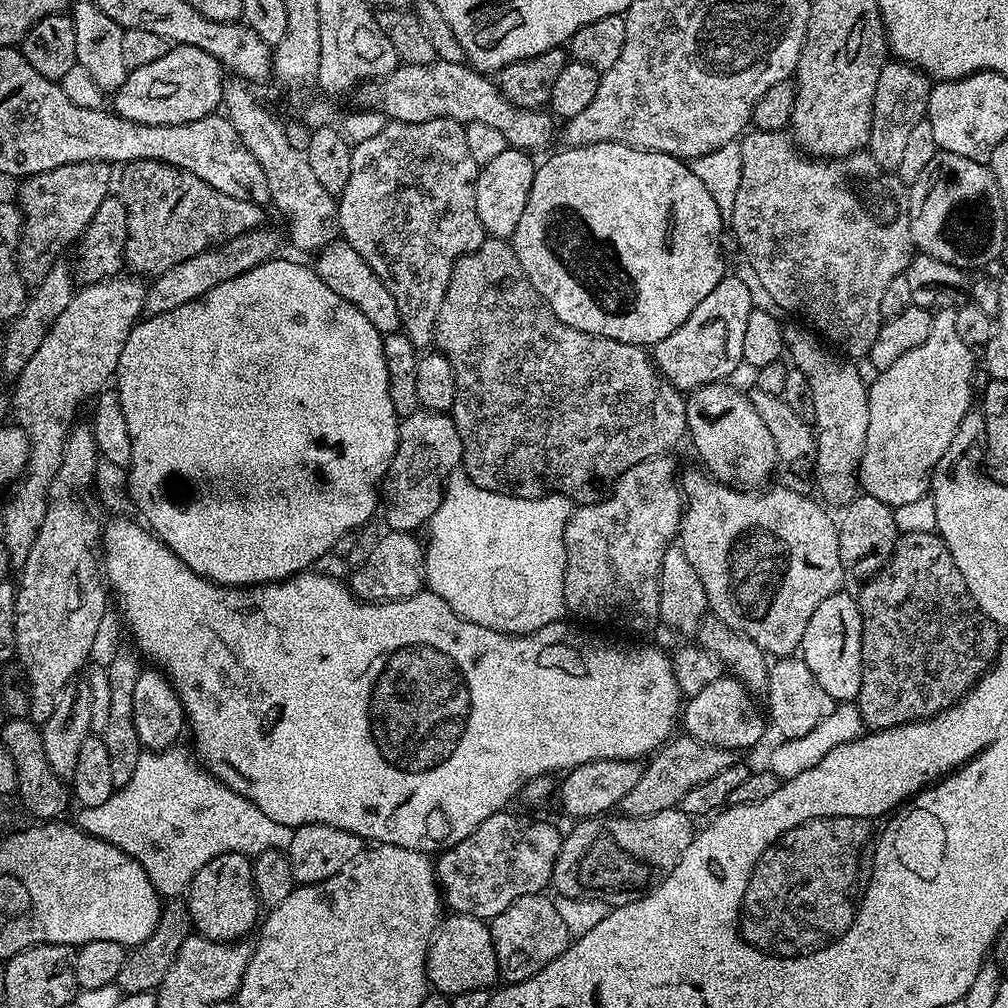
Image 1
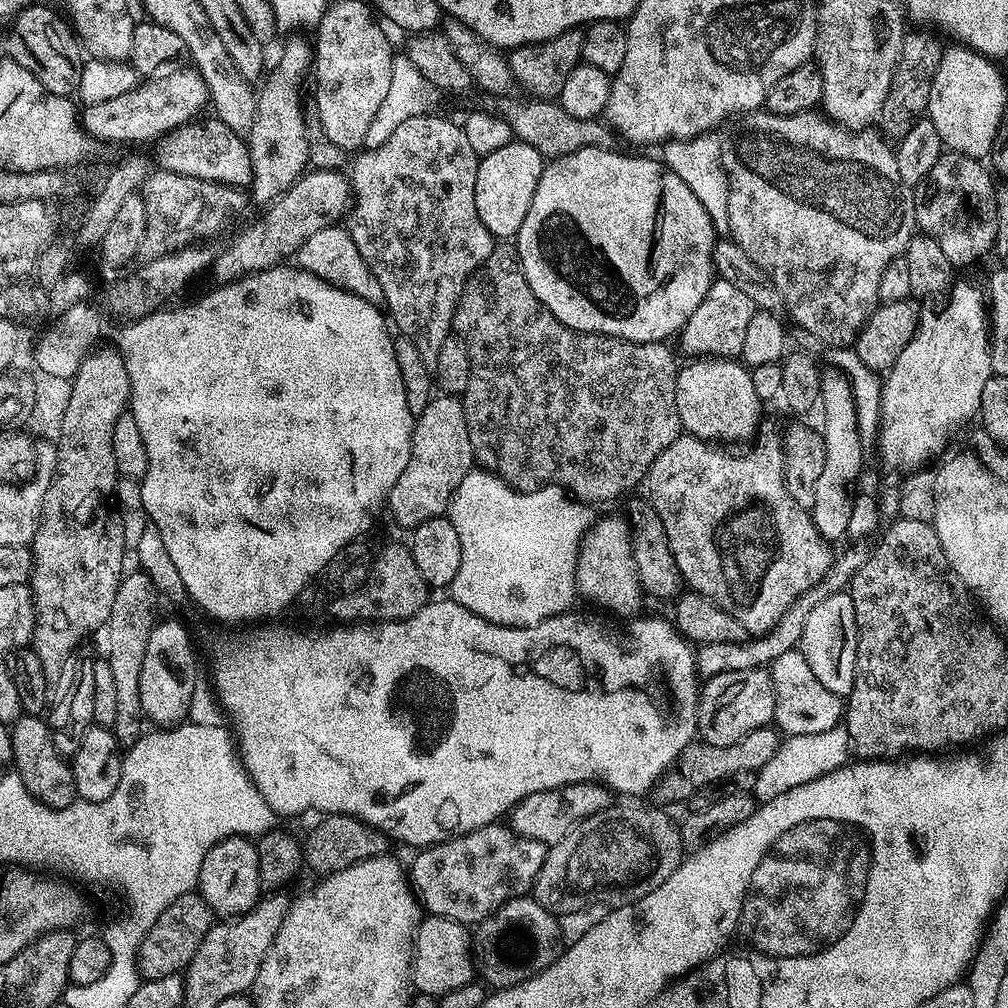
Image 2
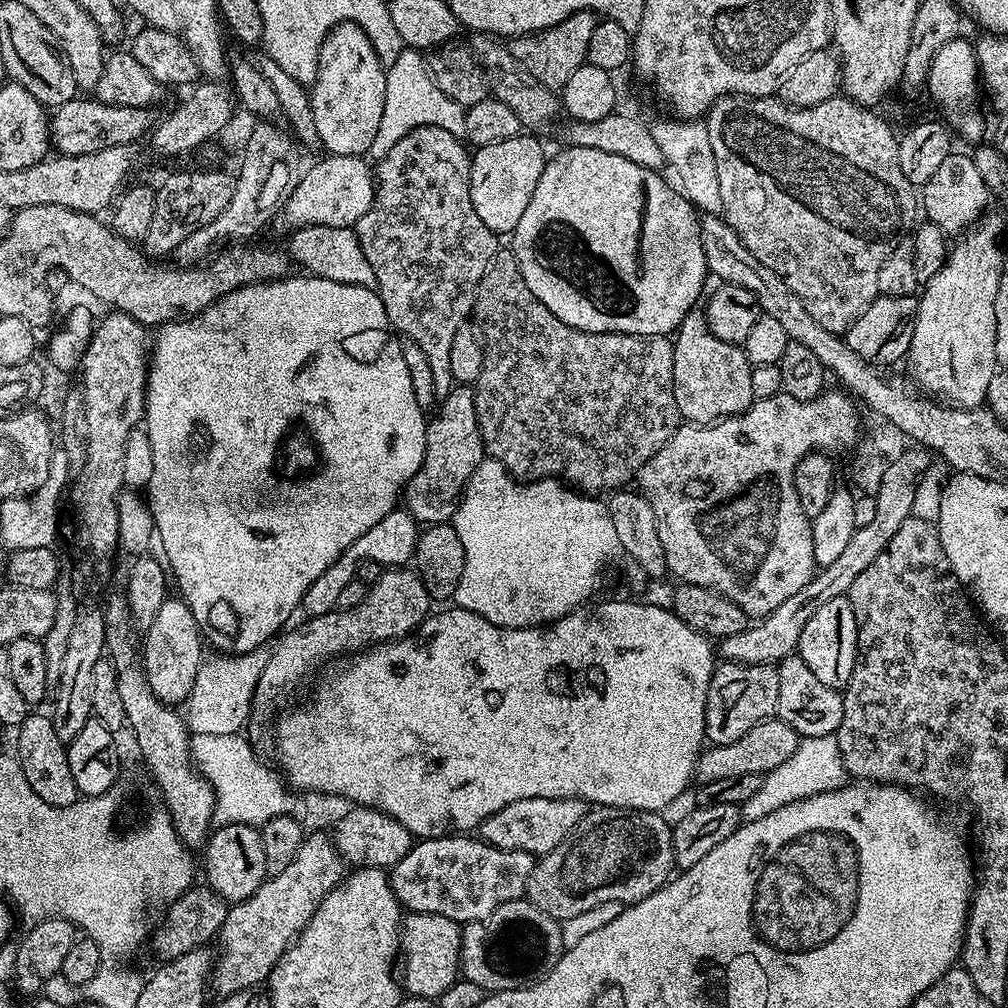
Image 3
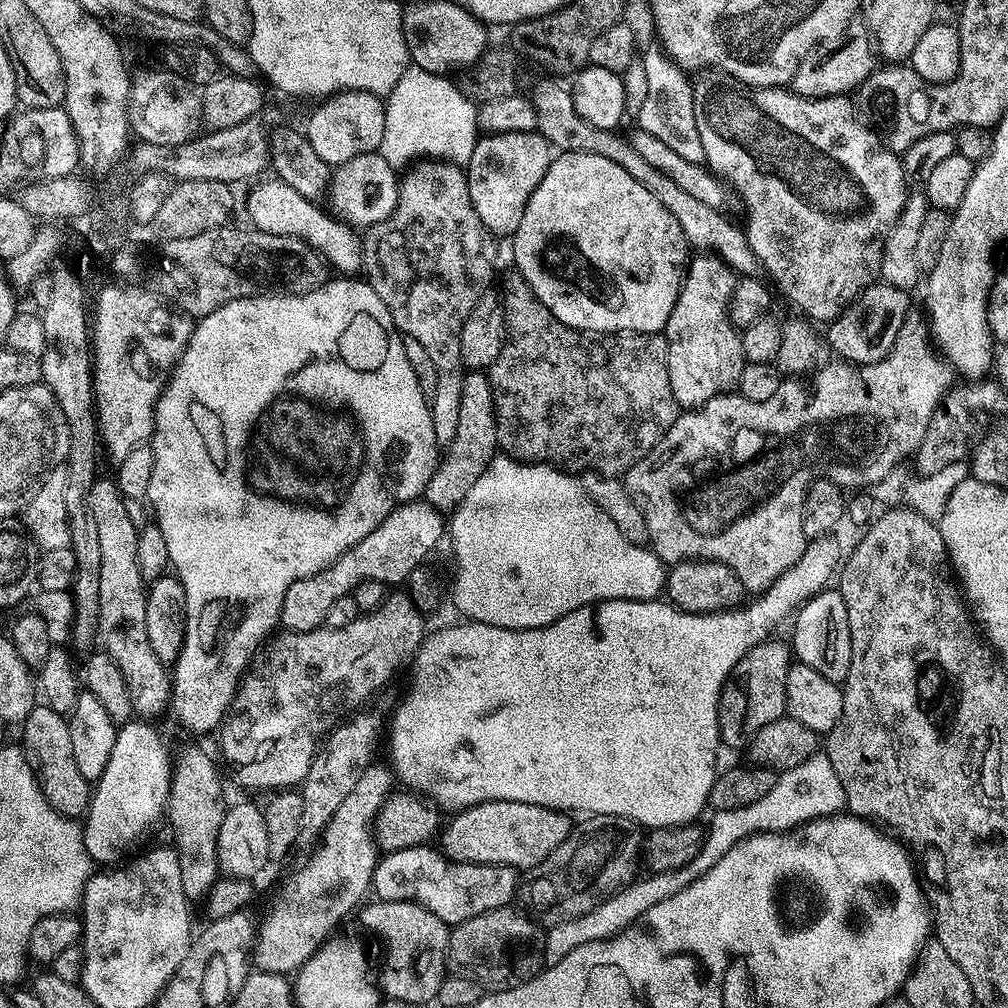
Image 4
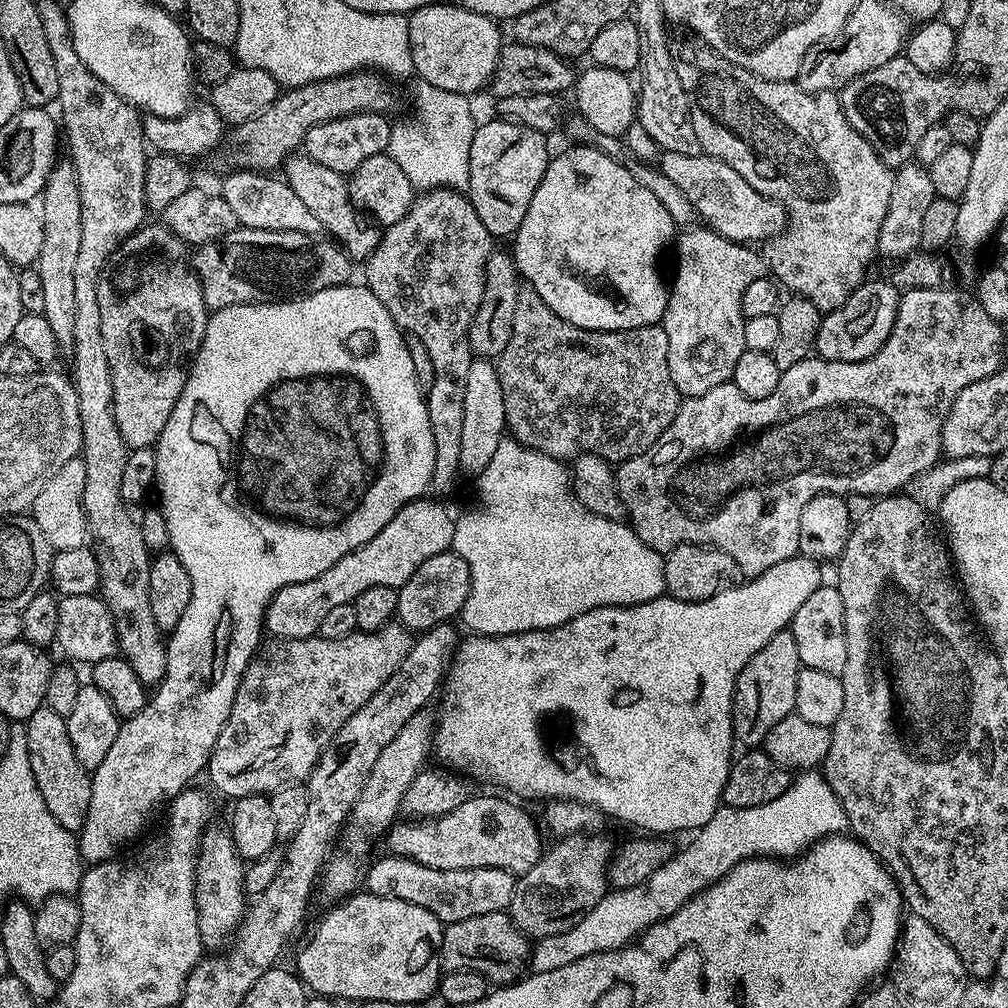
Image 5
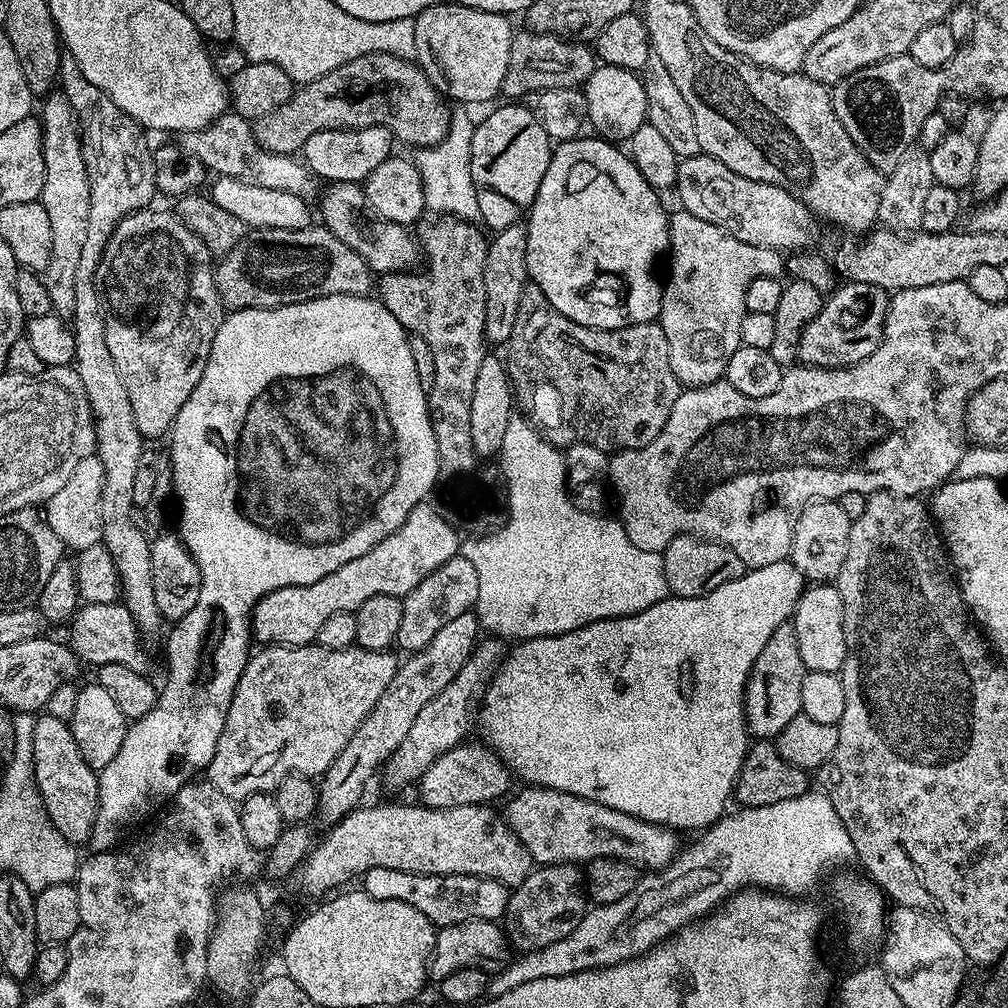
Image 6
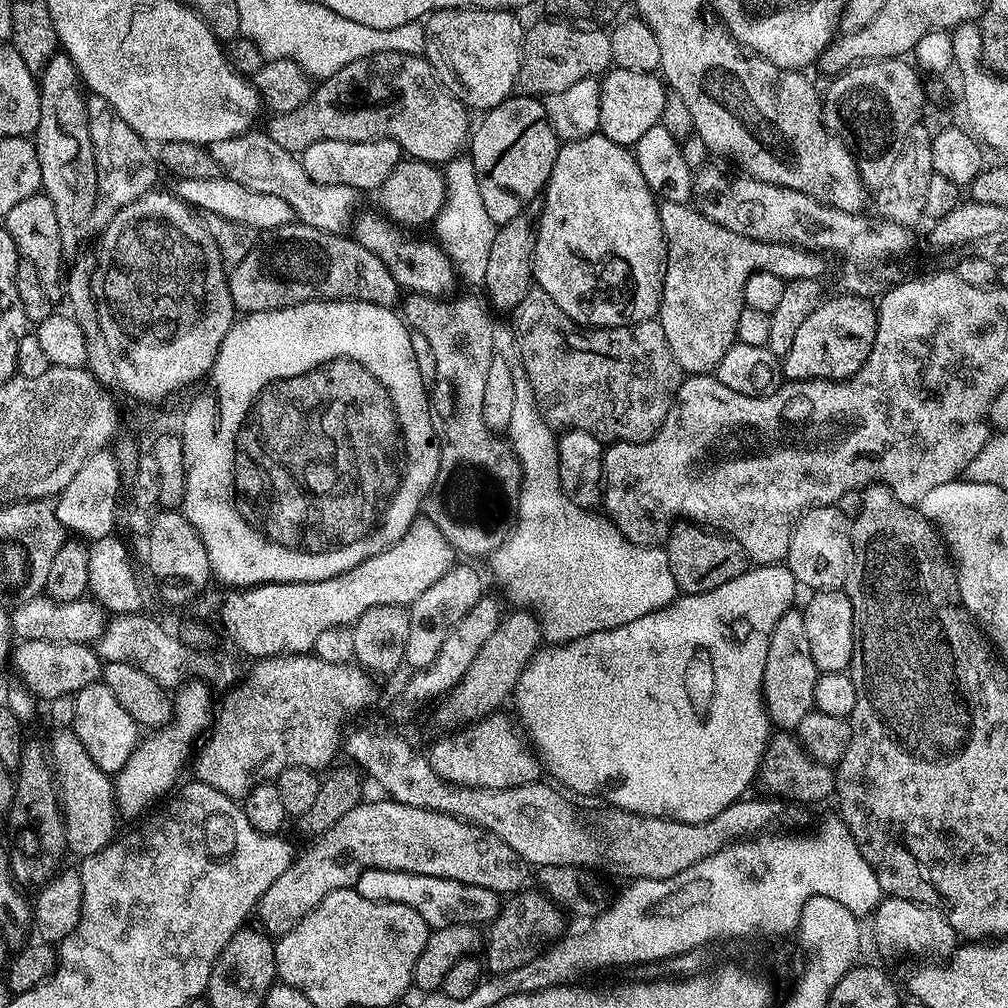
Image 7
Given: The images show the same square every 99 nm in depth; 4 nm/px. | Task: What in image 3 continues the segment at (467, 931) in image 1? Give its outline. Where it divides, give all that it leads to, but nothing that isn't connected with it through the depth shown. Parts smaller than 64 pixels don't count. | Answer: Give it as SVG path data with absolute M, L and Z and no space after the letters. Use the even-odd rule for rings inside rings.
M408 912L402 920L402 988L408 996L421 996L435 1001L461 975L460 934L462 928L455 920L438 914Z

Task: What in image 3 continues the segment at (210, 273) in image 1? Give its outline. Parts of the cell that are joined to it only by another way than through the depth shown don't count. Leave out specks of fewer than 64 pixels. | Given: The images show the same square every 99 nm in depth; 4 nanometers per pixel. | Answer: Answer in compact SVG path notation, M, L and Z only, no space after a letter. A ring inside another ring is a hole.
M324 154L320 158L317 164L312 164L305 170L301 180L299 177L291 185L283 201L282 216L284 212L284 220L289 224L289 229L304 228L308 224L352 228L376 201L374 168L364 156Z

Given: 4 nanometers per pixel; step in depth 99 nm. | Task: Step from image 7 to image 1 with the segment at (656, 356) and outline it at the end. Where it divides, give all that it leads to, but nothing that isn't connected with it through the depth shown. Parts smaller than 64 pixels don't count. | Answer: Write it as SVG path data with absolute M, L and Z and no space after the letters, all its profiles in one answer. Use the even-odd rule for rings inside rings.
M485 238L482 246L478 246L478 250L458 258L458 262L452 267L450 286L446 286L446 298L442 298L442 310L438 310L434 344L444 353L450 366L454 366L456 389L450 415L458 426L458 438L462 438L462 471L472 479L474 486L482 490L527 500L555 494L566 497L576 506L596 504L602 498L602 493L611 489L616 480L622 474L626 474L626 470L630 470L630 466L638 466L638 462L651 456L671 453L673 451L671 448L680 439L685 439L688 430L685 397L681 389L675 388L656 369L651 355L641 345L618 342L614 338L598 334L586 334L582 330L574 330L574 326L566 326L566 322L562 322L558 314L550 310L542 294L534 290L526 270L522 270L522 262L518 262L518 254L514 254L512 245L507 239Z

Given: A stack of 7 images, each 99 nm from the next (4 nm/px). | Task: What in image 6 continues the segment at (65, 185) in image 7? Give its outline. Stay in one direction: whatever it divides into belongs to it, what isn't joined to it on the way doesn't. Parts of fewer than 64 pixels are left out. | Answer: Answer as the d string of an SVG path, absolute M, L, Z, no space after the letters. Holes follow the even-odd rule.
M53 90L43 97L44 109L39 109L38 119L40 121L40 129L44 137L42 138L42 154L44 155L44 181L42 182L42 190L40 191L40 204L46 210L46 214L50 217L50 230L53 232L50 245L50 262L44 267L42 279L46 286L46 291L50 293L50 302L52 303L52 310L55 315L70 318L74 314L74 273L78 271L78 261L82 254L82 245L86 243L86 229L90 223L90 178L86 174L86 162L82 154L82 142L80 141L80 122L74 114L74 106L70 106L68 99L64 97L64 93L59 90Z

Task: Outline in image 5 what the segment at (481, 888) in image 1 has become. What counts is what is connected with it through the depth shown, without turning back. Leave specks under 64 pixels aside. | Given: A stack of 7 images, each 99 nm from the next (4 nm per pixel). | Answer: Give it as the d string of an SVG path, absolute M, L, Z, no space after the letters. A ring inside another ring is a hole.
M384 854L381 860L376 860L372 865L366 868L366 888L367 891L373 892L376 896L382 898L398 898L402 902L414 902L414 906L422 906L422 910L430 910L430 914L434 914L440 919L440 923L447 926L454 922L462 922L466 918L478 918L478 914L494 914L502 912L512 907L512 899L514 898L514 890L516 889L517 877L506 870L498 870L497 868L475 868L474 870L434 870L434 866L422 866L418 862L414 862L405 856L393 856Z

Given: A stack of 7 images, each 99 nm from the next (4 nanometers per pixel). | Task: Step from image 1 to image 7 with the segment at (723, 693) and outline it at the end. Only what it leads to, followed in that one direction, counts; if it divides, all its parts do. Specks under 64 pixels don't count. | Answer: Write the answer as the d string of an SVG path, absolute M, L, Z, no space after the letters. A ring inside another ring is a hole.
M789 610L778 618L770 634L770 650L766 650L766 674L764 675L764 705L769 721L777 729L794 730L814 711L816 663L810 655L810 641L806 638L806 622L800 610Z

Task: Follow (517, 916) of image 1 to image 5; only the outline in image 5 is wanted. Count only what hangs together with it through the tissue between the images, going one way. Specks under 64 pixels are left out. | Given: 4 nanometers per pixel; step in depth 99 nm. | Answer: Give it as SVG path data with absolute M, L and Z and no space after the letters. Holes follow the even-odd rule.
M507 911L478 914L478 918L466 918L445 927L440 943L440 966L444 972L474 970L474 974L482 974L496 986L514 984L529 971L530 940L518 930Z

